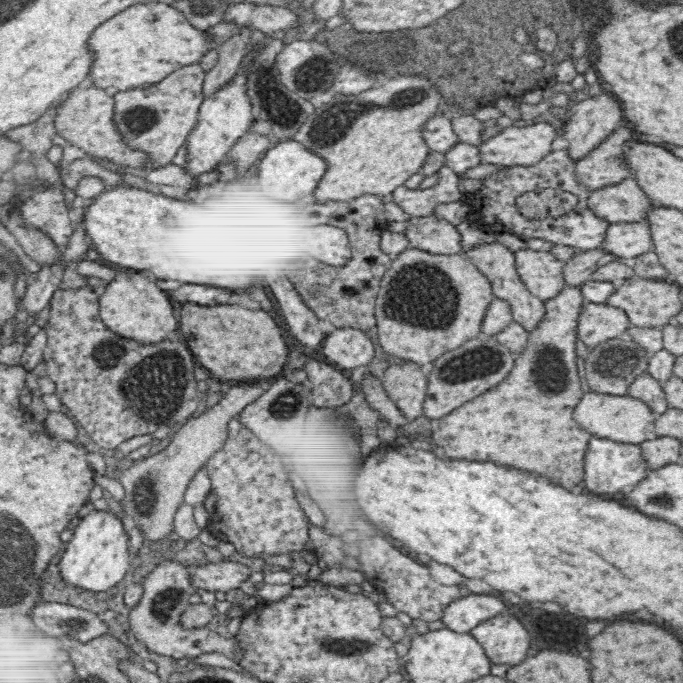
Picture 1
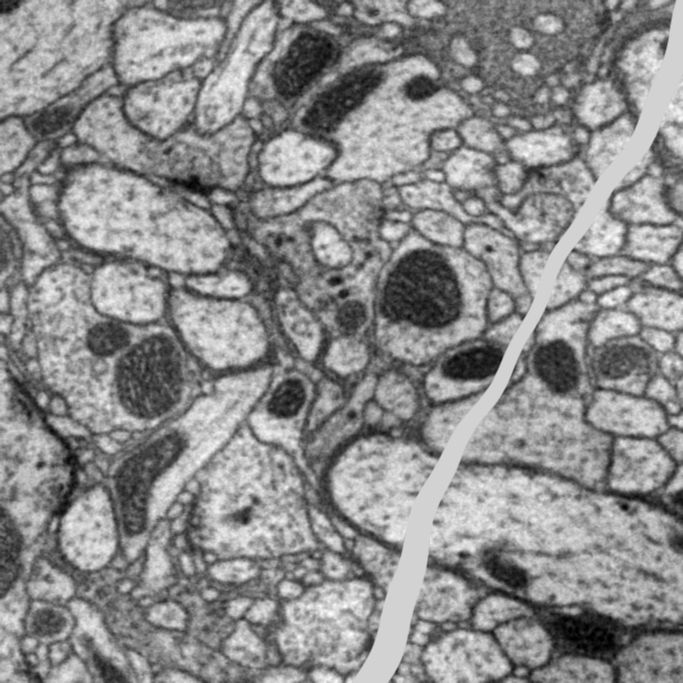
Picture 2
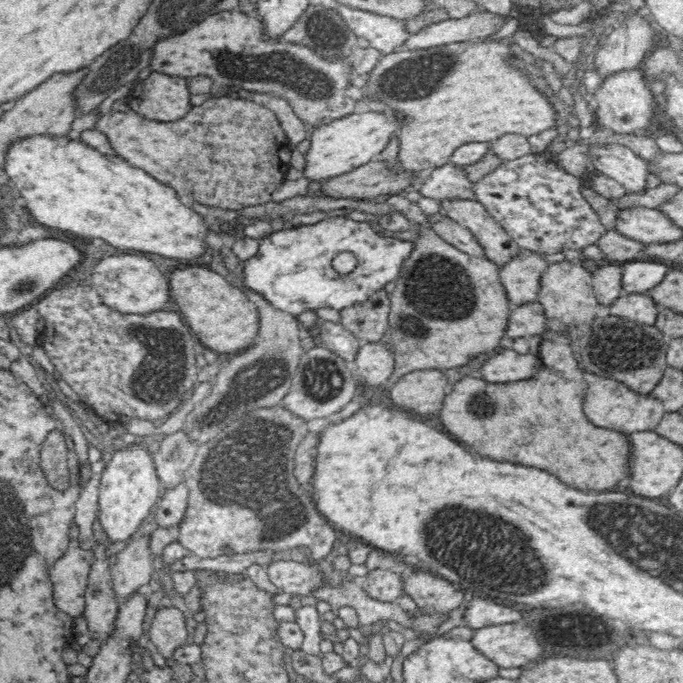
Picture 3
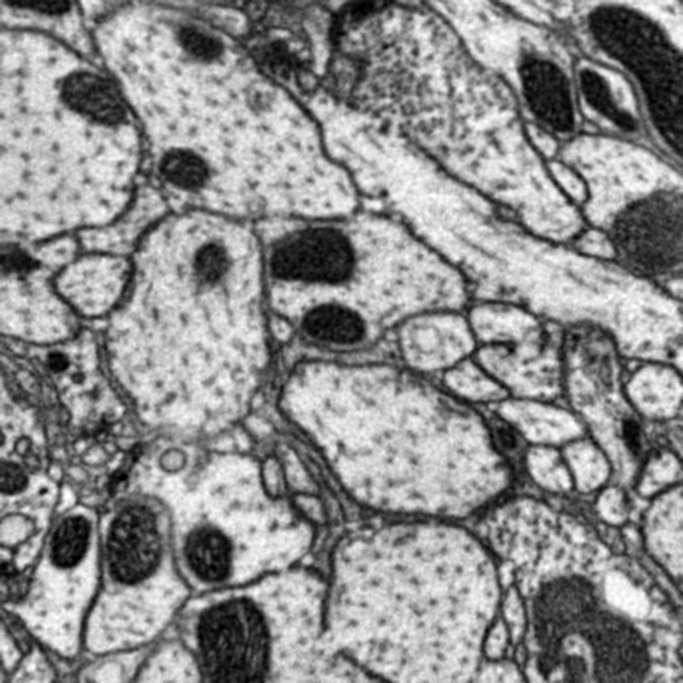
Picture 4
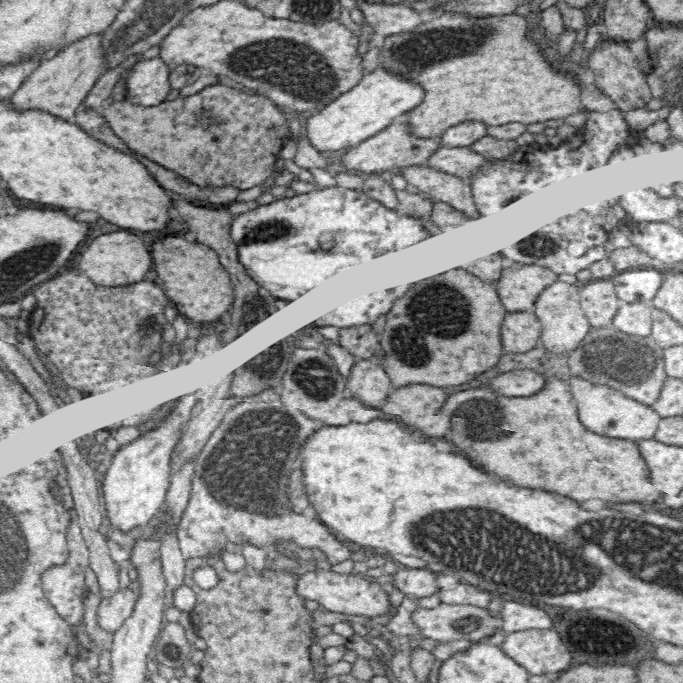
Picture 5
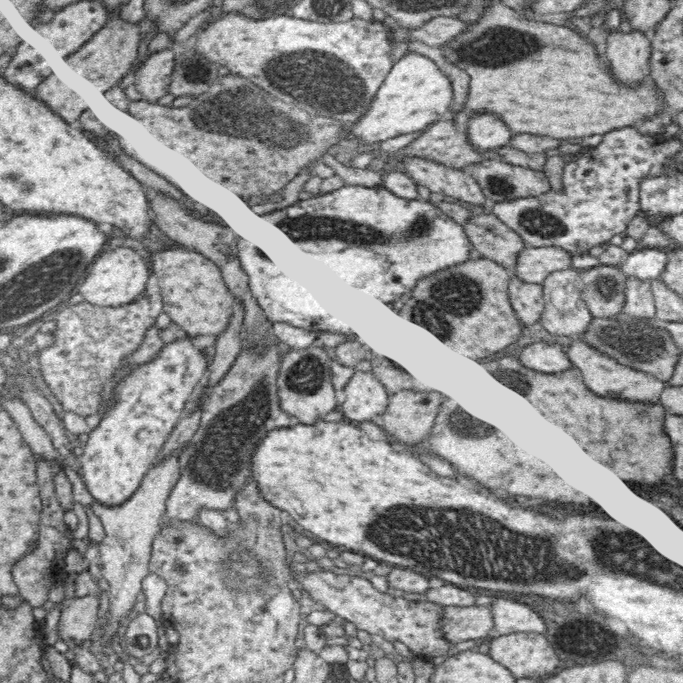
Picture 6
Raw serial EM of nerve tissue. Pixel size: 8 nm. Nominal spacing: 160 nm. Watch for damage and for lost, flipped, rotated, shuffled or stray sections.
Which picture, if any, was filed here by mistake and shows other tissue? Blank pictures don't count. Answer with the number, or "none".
4

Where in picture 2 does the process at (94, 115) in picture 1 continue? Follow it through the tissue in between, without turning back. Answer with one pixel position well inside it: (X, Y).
(201, 163)

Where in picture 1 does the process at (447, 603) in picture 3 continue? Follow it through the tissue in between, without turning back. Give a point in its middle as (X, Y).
(409, 586)

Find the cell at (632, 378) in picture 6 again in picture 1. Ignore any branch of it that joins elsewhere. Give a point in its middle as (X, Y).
(625, 419)

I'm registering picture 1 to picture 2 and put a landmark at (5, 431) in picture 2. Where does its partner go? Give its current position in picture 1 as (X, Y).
(14, 436)

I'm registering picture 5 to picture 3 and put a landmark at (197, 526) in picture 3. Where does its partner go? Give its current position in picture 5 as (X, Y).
(204, 540)

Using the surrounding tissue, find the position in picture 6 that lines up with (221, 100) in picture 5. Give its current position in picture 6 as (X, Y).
(238, 102)

